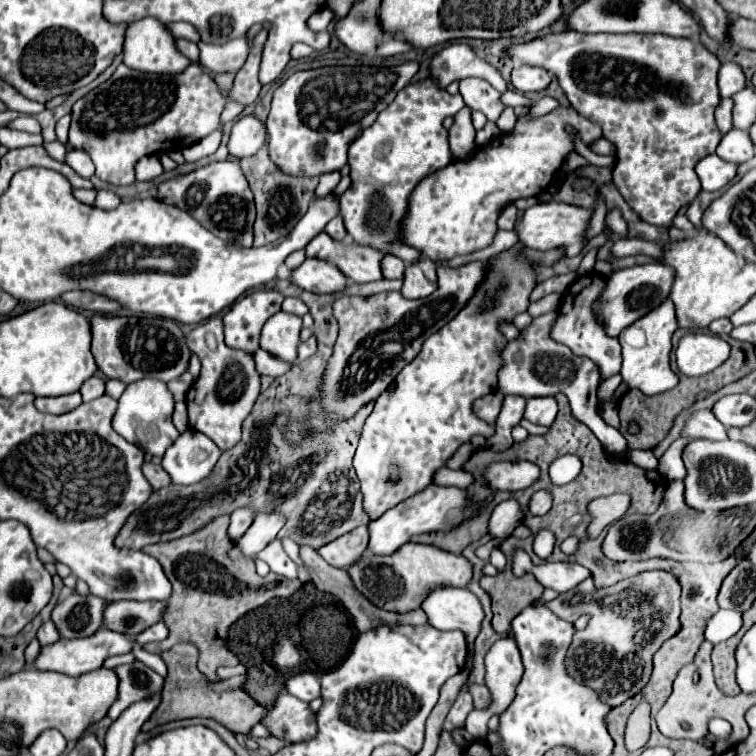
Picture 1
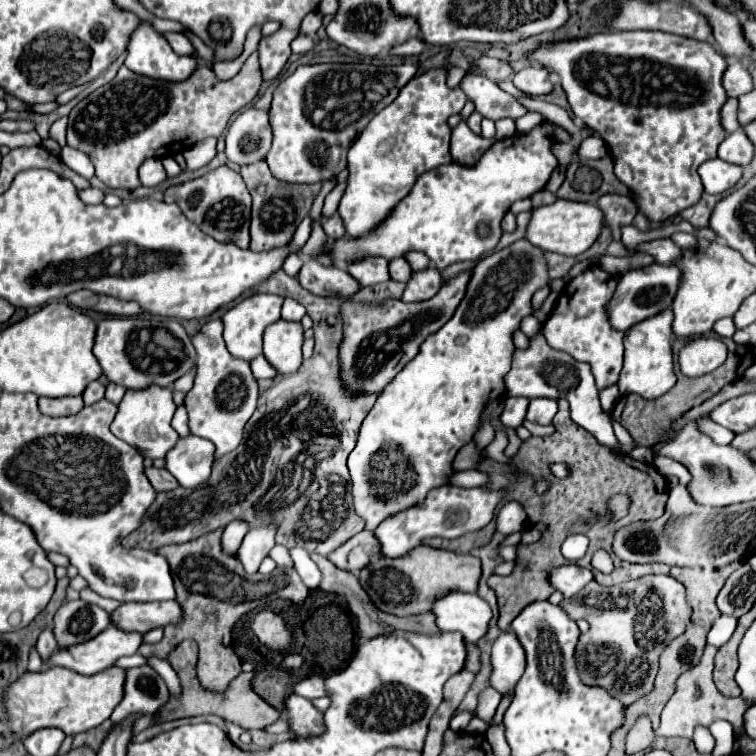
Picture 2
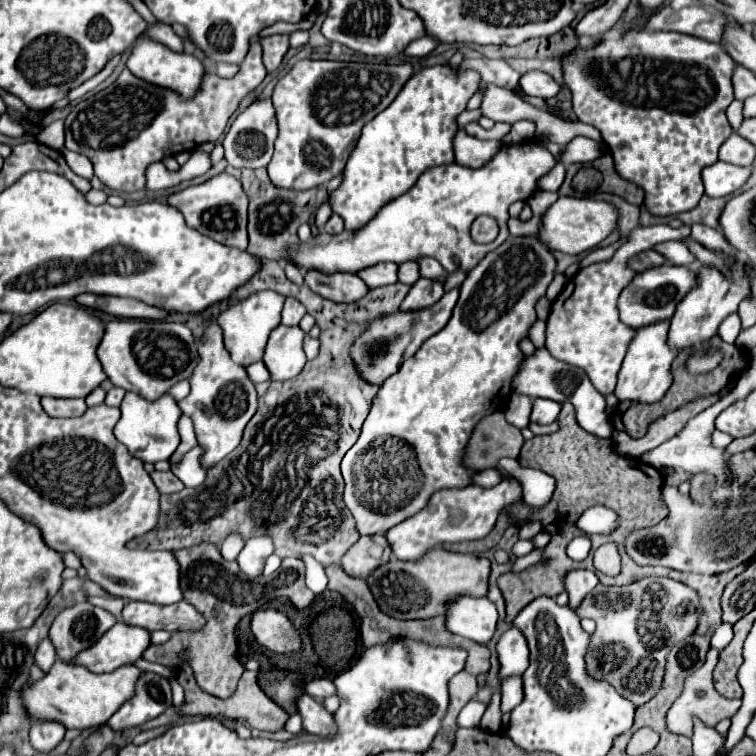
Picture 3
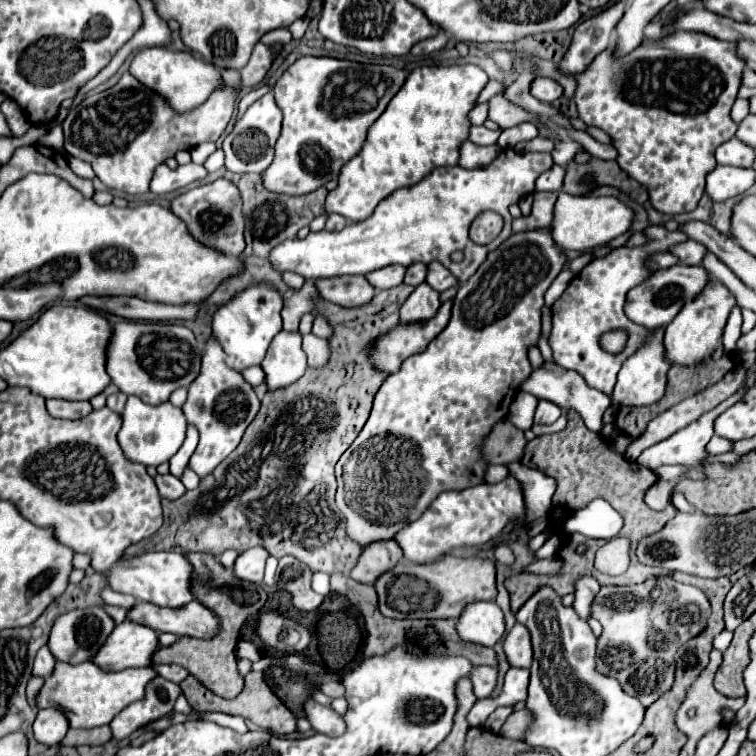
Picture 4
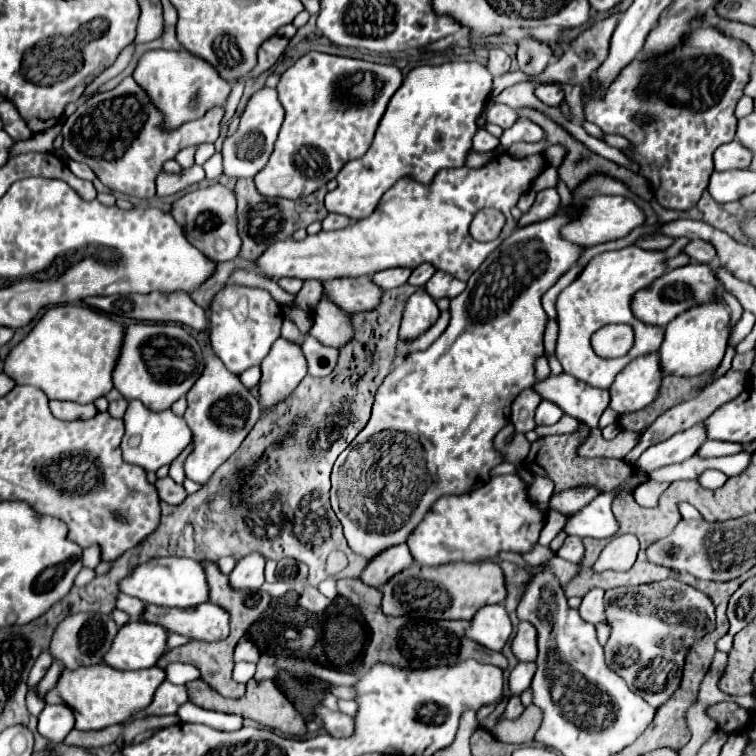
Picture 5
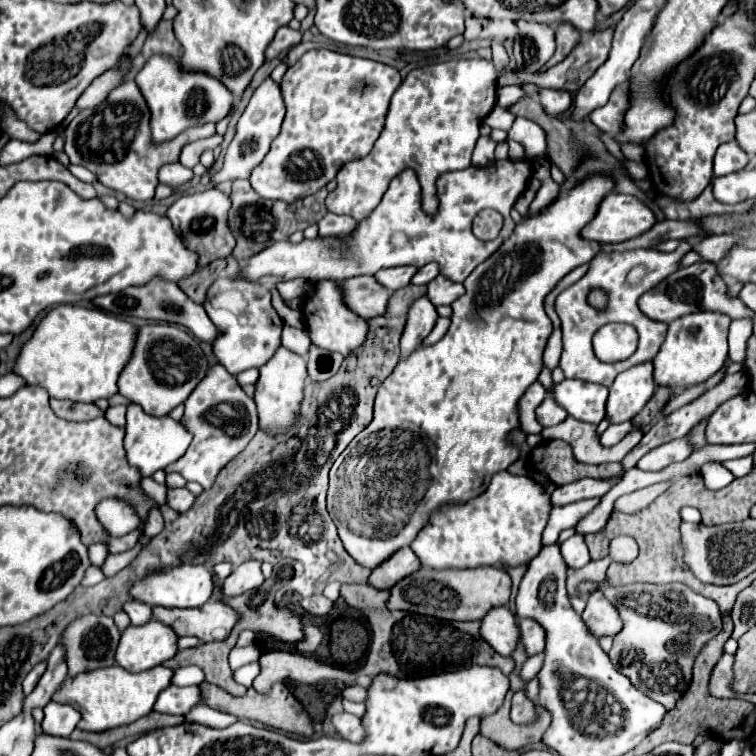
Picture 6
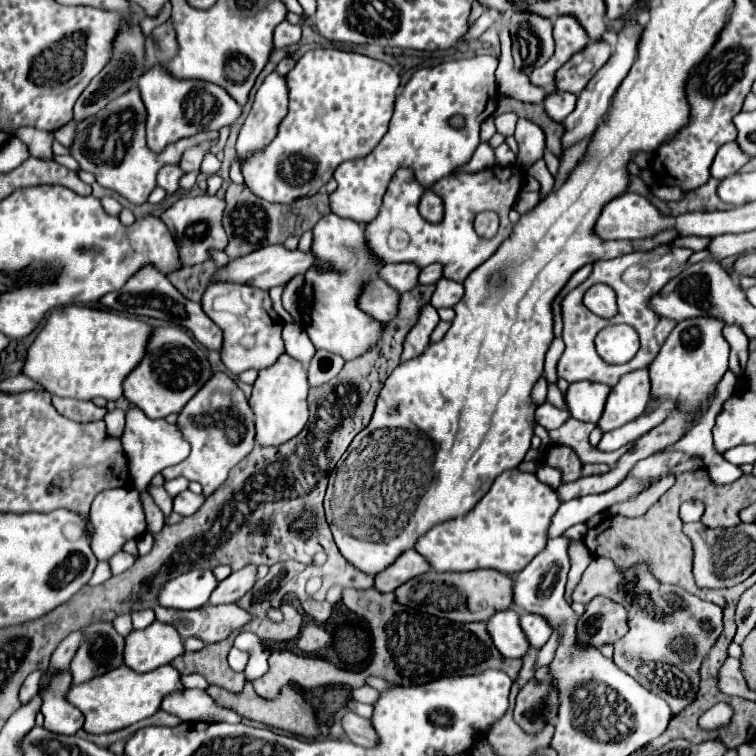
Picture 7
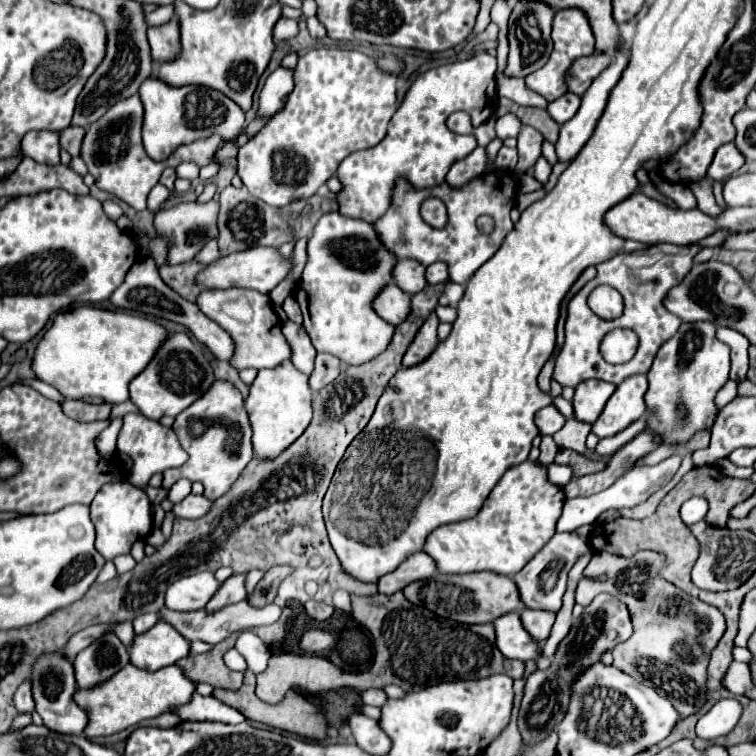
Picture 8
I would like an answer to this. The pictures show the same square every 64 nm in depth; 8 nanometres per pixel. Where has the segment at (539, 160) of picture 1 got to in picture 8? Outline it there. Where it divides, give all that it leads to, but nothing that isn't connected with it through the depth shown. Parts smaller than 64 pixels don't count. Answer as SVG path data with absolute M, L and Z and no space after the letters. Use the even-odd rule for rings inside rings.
M496 170L496 174L488 172L472 180L464 188L450 188L448 184L442 184L438 188L426 188L418 192L408 182L400 180L400 184L396 186L392 206L382 218L374 222L374 228L378 230L386 248L396 258L414 258L424 266L430 266L434 262L446 262L450 268L450 280L464 286L474 276L474 272L496 254L504 236L512 230L510 208L514 206L514 196L516 196L516 180L510 172L504 170ZM426 198L440 198L446 204L448 208L446 228L438 230L422 220L420 204ZM484 214L494 218L494 230L490 234L482 234L476 228L476 220ZM248 248L244 252L232 252L228 256L220 256L216 262L208 264L204 270L196 274L196 284L202 288L250 288L262 294L268 294L278 282L286 278L290 270L290 260L282 260L276 248Z

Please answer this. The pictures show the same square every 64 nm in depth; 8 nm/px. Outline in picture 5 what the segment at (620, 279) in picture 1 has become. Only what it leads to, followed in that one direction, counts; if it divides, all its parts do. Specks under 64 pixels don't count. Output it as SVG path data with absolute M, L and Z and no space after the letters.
M694 262L694 264L666 272L662 278L652 282L648 288L640 290L632 300L632 310L646 324L666 326L676 316L680 316L684 310L698 306L698 302L712 302L718 298L720 298L720 282L716 278L714 268L710 264Z

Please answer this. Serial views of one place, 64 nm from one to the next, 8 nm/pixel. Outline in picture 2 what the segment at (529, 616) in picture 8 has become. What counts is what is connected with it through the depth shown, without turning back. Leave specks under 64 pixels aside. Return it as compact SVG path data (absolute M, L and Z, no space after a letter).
M506 630L498 636L492 646L492 676L490 684L502 696L510 692L520 676L524 674L524 648L512 630Z

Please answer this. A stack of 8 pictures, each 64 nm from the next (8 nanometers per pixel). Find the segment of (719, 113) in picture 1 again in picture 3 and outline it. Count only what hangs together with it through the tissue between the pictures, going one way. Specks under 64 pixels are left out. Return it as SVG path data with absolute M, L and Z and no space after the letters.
M734 100L734 102L728 106L726 116L728 116L730 126L732 126L734 130L738 130L738 128L740 128L740 124L742 124L742 120L744 120L744 102Z

